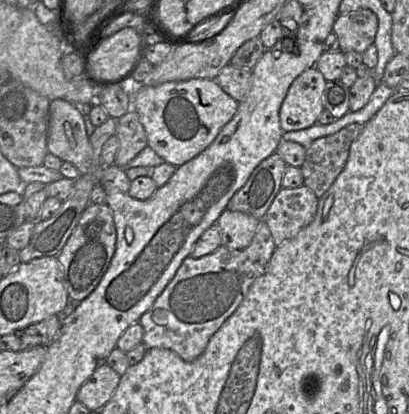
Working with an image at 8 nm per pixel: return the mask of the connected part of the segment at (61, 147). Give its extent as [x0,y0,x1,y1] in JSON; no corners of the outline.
[48,99,92,174]

